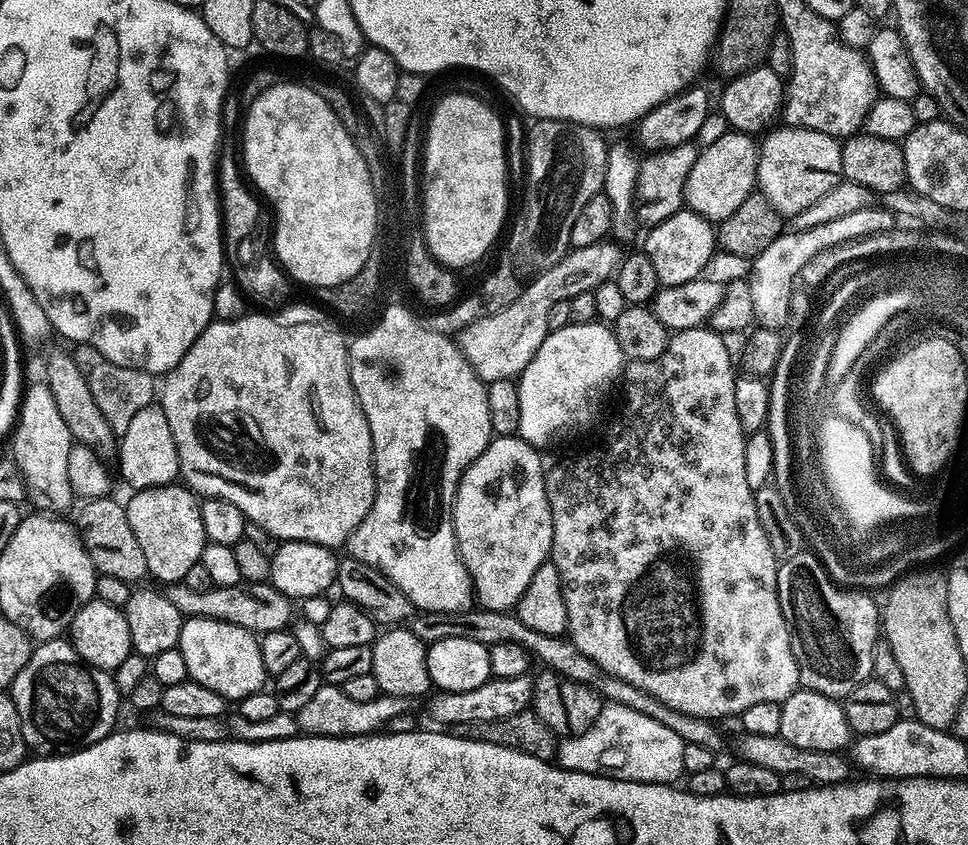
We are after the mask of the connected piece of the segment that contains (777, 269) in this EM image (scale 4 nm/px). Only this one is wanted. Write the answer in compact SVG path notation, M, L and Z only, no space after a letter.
M873 206L866 210L854 210L854 214L846 214L842 218L836 219L835 222L822 222L818 226L810 226L808 230L781 231L780 236L774 238L774 242L770 242L770 246L766 246L766 250L762 250L762 254L754 257L751 261L752 273L747 273L746 276L750 286L750 295L754 301L755 323L761 328L787 329L792 287L796 284L796 276L802 270L802 266L806 266L806 262L810 262L810 258L814 258L814 254L822 254L822 250L845 244L847 240L859 240L861 236L872 236L875 232L887 232L893 227L893 224L894 216L892 213L883 207Z

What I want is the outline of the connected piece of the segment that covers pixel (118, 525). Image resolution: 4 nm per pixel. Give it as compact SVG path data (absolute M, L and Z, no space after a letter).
M111 495L97 500L87 501L80 512L78 531L88 557L97 573L110 578L122 578L129 582L145 579L148 576L146 557L142 554L142 546L138 546L138 538L134 538L134 530L130 530L130 518L126 518L126 507Z

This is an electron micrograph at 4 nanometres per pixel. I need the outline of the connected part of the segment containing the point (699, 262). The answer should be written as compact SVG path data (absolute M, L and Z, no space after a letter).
M689 210L675 212L666 222L651 225L647 232L642 250L650 258L663 286L682 286L682 282L705 275L704 267L711 262L712 251L718 248L718 232L713 222Z

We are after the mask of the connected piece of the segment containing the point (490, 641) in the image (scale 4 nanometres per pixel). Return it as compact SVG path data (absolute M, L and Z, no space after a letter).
M473 606L464 609L463 612L420 612L414 624L414 631L416 637L426 646L434 642L442 642L442 638L470 638L470 642L482 642L489 646L502 641L516 641L535 659L537 656L544 663L541 665L547 666L565 679L582 682L596 689L605 701L630 706L630 710L638 710L638 714L646 714L646 718L654 718L654 722L662 722L662 726L674 730L674 734L678 734L678 738L682 738L685 744L719 749L720 736L716 733L717 725L713 721L682 714L682 710L674 710L666 706L666 702L658 702L658 698L646 694L644 690L638 690L636 686L630 686L628 682L622 682L620 678L606 674L593 660L586 658L586 654L582 654L582 650L578 650L578 646L574 646L571 639L564 636L538 634L538 630L530 630L526 622L516 617L515 611L499 612Z

